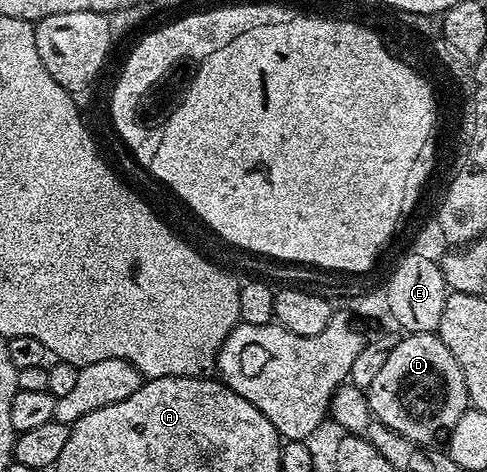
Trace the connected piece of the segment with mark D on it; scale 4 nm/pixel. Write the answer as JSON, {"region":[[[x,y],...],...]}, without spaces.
{"region":[[[408,333],[403,337],[397,338],[390,357],[367,387],[368,404],[382,425],[422,447],[431,447],[448,436],[458,417],[468,410],[466,381],[439,334]]]}

